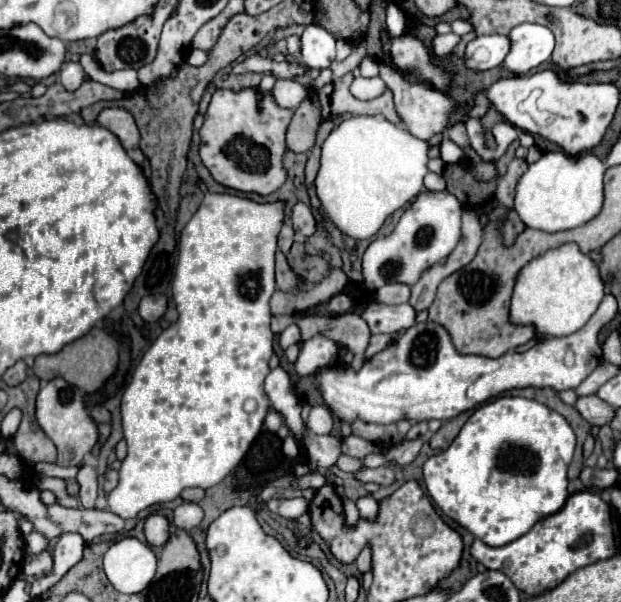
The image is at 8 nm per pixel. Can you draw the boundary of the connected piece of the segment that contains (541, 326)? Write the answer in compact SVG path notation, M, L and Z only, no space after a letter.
M566 243L558 249L550 249L544 255L532 259L518 273L518 281L516 281L512 305L510 305L510 319L512 323L534 325L536 333L542 337L566 337L566 335L576 333L580 327L588 323L588 319L594 315L602 299L604 299L604 283L600 279L598 265L588 255L580 253L576 243Z

